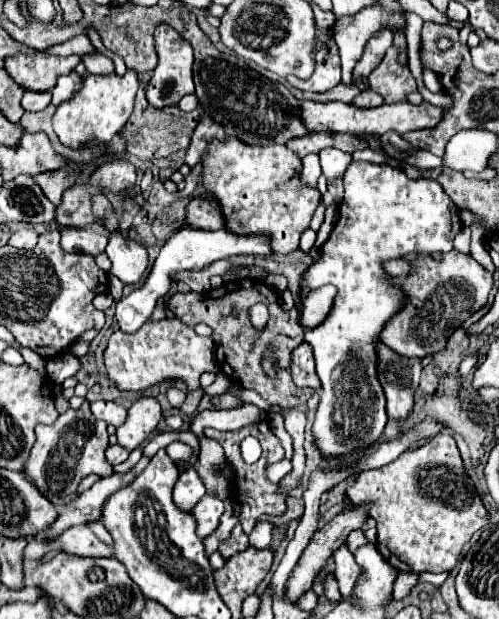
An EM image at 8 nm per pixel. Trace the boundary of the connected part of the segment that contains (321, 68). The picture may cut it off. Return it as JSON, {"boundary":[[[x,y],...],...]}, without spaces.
{"boundary":[[[330,40],[326,46],[316,50],[316,68],[308,80],[296,76],[288,76],[286,80],[290,86],[308,92],[326,92],[340,84],[340,56],[336,42]]]}

